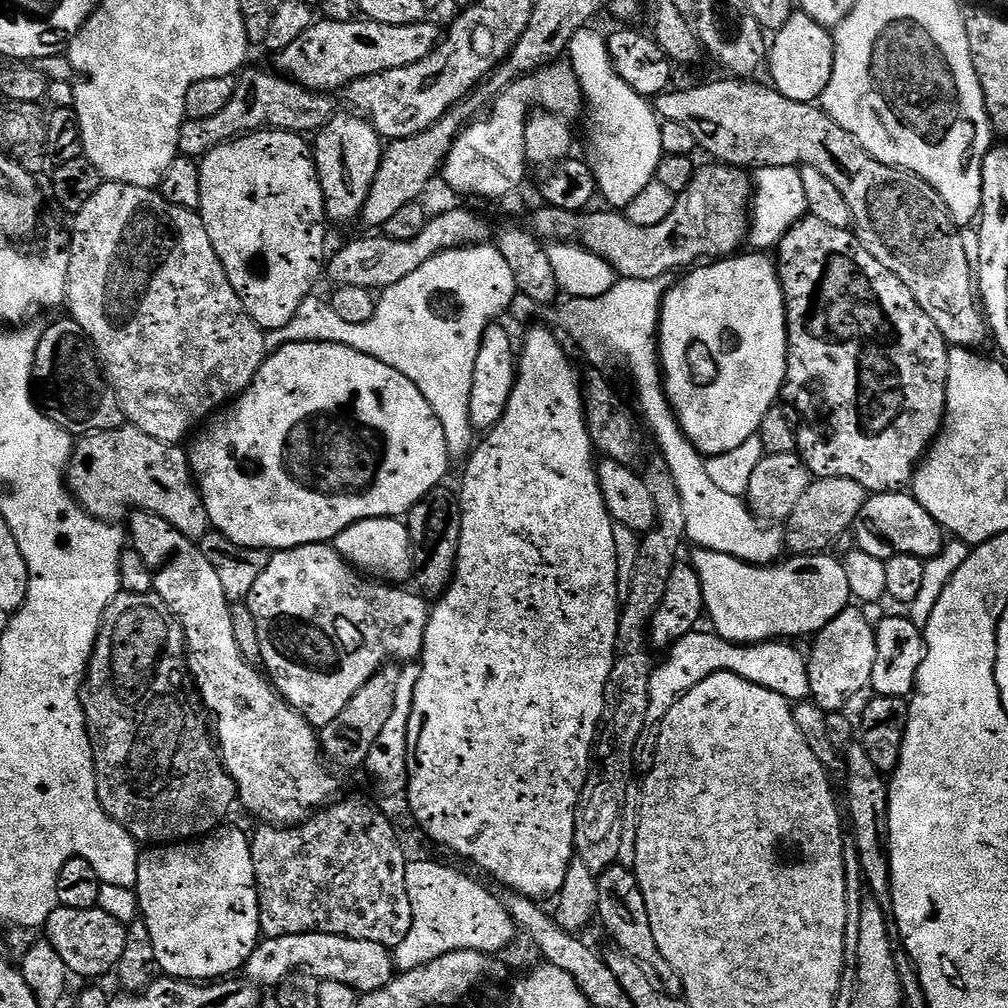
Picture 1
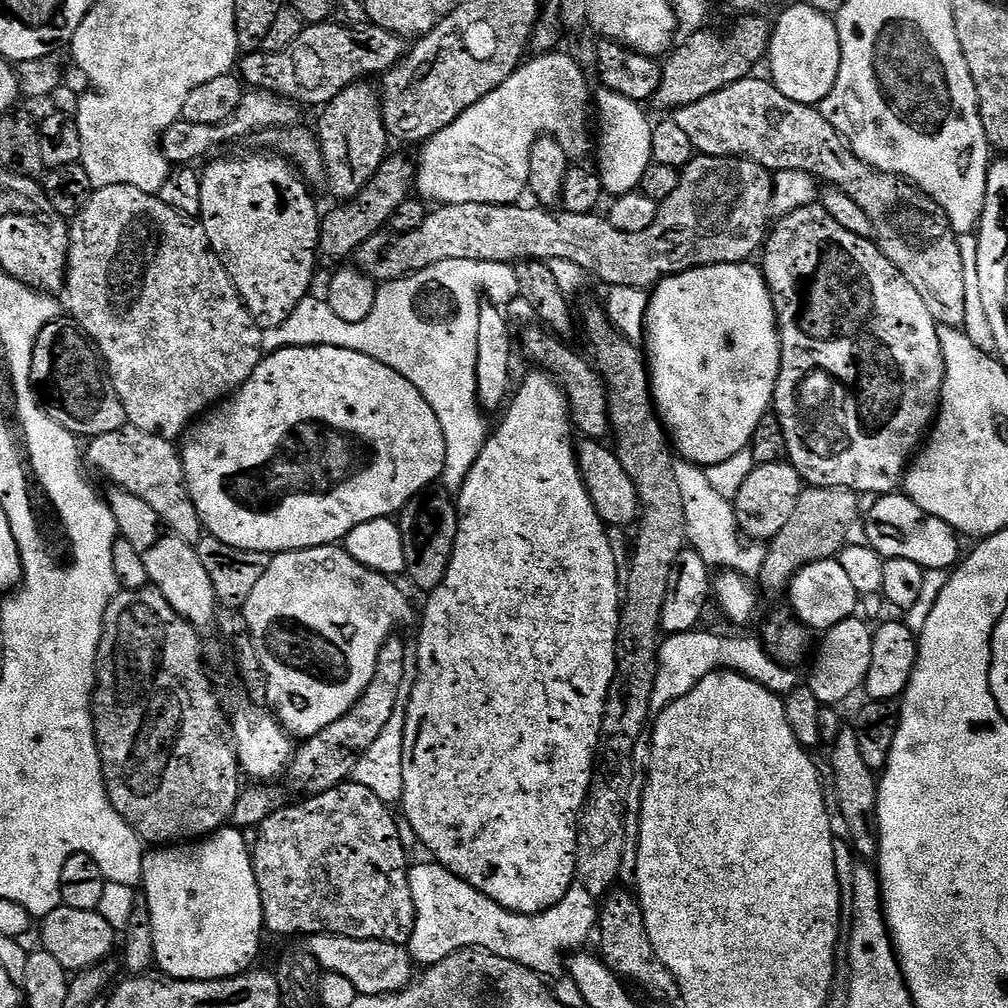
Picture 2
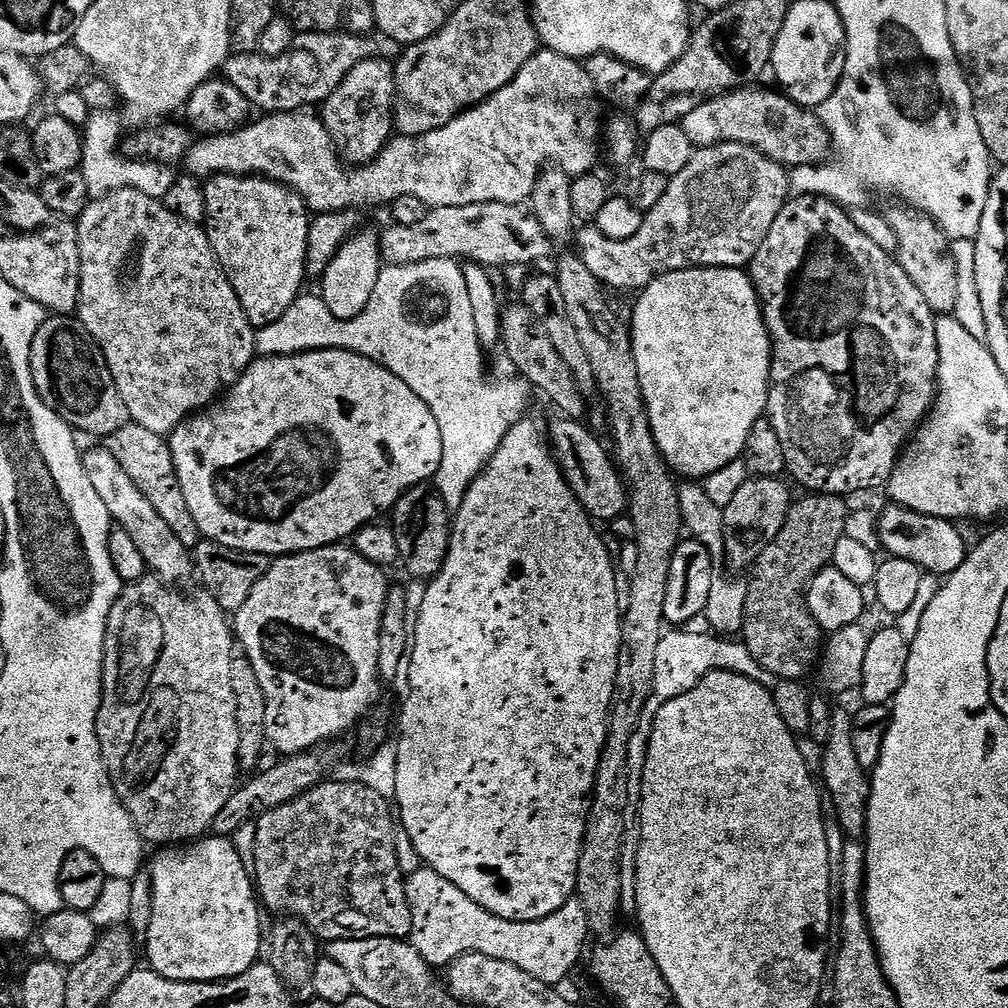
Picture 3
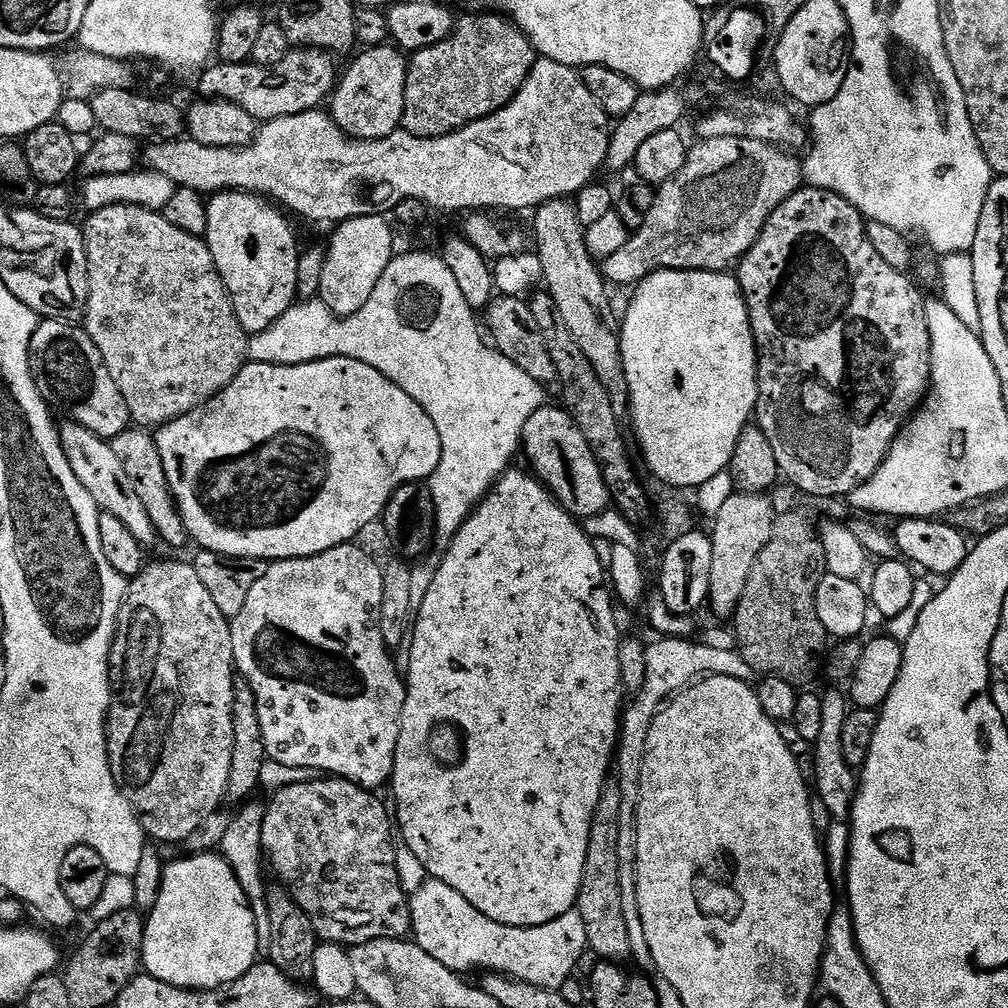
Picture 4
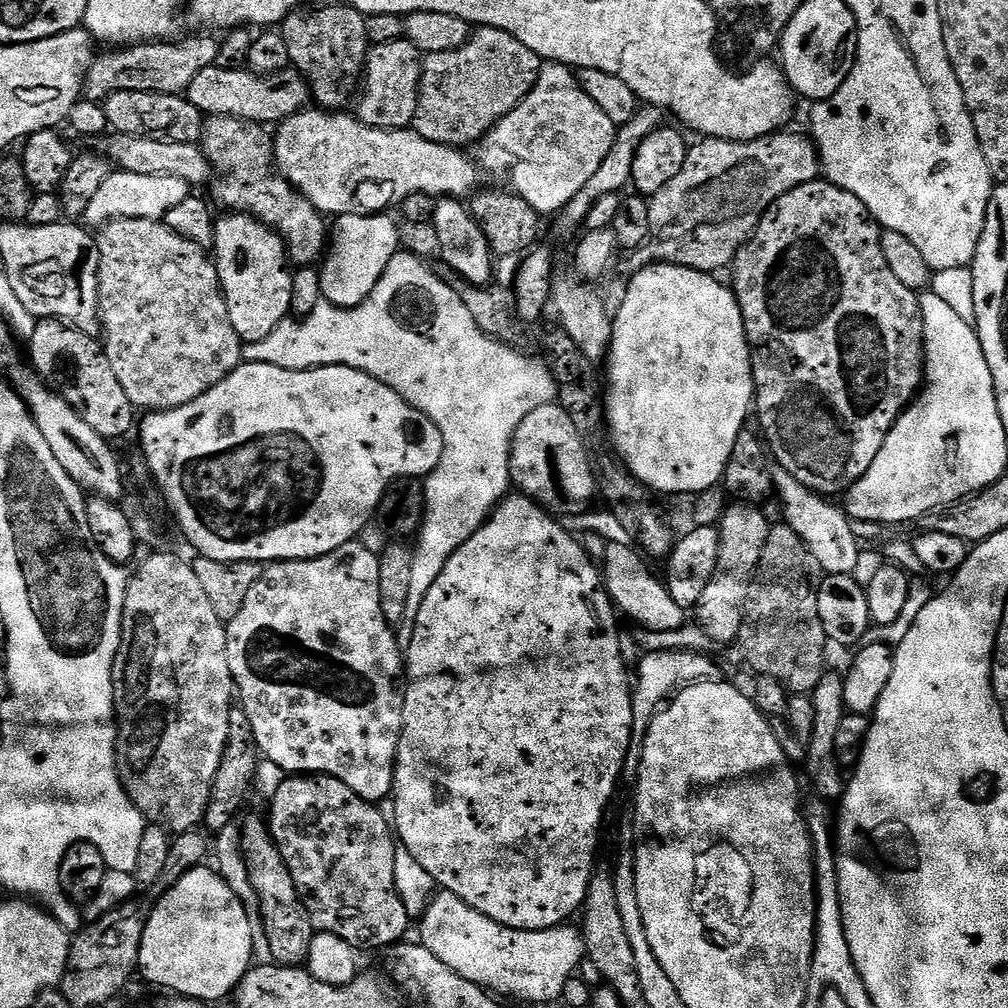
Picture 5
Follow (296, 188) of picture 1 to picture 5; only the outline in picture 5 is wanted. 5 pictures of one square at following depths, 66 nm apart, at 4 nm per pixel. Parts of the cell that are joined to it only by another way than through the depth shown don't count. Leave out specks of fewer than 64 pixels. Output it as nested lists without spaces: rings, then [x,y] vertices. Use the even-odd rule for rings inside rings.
[[[242,212],[221,215],[216,222],[214,263],[226,310],[230,310],[230,322],[244,344],[262,342],[274,326],[289,319],[294,272],[290,267],[286,242],[279,233]]]

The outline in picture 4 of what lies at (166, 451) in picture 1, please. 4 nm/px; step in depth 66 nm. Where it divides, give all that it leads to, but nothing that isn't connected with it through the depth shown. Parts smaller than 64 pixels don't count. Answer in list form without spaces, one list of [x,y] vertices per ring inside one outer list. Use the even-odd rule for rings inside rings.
[[[129,426],[121,436],[115,436],[110,443],[114,454],[118,454],[118,458],[122,458],[122,466],[126,466],[126,474],[130,474],[130,478],[136,481],[140,489],[142,506],[146,506],[150,518],[155,520],[159,539],[165,540],[172,548],[184,548],[190,544],[190,537],[182,520],[182,514],[178,510],[176,499],[172,497],[172,491],[166,482],[166,474],[162,470],[155,435],[139,426]]]

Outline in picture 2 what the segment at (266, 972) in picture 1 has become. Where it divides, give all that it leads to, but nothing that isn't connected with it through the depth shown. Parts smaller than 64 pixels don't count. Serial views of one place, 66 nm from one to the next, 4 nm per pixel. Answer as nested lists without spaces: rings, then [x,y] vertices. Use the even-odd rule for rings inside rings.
[[[310,936],[306,947],[314,954],[324,972],[342,974],[362,996],[377,996],[402,990],[413,979],[413,961],[408,955],[407,947],[391,944],[385,940],[359,940],[345,936]]]

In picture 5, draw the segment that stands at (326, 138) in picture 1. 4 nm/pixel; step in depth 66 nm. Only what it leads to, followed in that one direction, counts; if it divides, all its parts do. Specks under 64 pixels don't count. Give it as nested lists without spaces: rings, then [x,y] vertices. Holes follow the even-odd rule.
[[[406,38],[373,45],[368,51],[362,91],[355,101],[356,119],[368,128],[388,131],[408,128],[417,113],[422,68],[420,53]]]

